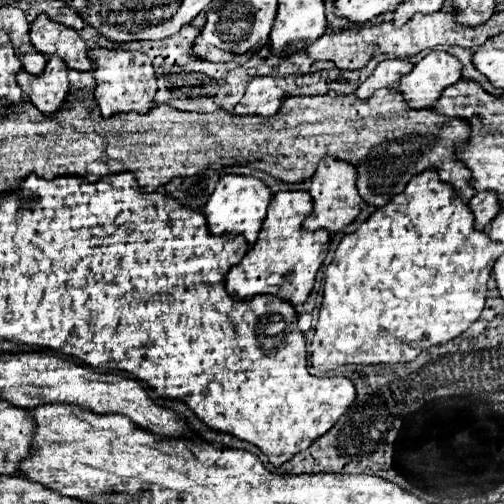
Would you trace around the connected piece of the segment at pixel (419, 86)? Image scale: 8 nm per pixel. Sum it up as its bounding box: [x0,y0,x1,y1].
[398,50,462,108]

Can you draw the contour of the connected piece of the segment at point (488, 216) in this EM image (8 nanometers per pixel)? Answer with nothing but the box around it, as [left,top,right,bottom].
[468,192,502,230]

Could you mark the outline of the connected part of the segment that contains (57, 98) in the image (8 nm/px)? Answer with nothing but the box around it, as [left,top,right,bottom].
[16,56,68,116]

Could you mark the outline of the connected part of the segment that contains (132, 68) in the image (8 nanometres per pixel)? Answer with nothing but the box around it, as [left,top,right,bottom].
[88,48,156,116]

